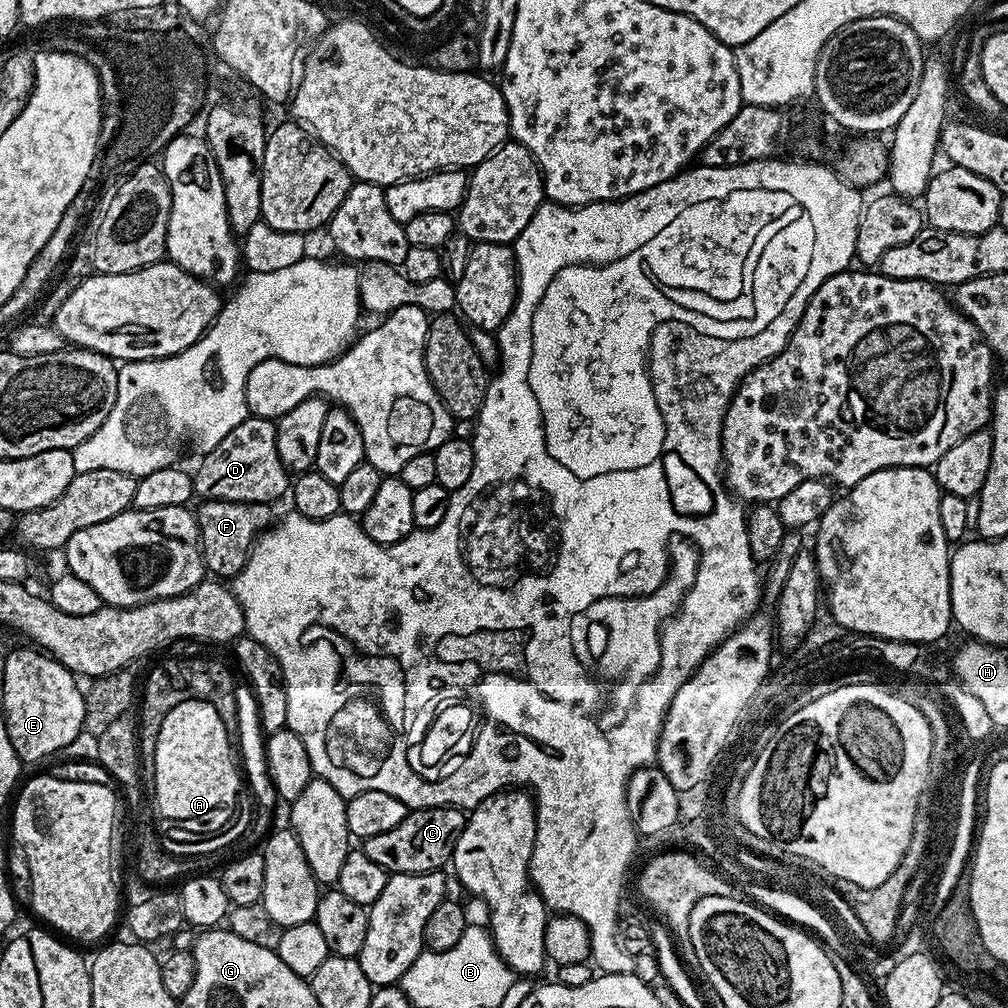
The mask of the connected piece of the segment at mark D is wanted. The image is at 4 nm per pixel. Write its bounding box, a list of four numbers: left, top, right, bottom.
[194,414,290,504]

